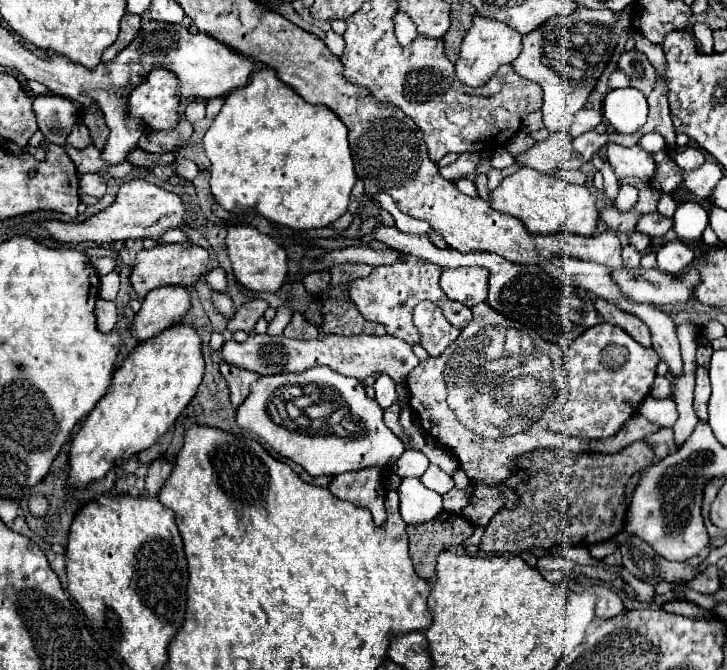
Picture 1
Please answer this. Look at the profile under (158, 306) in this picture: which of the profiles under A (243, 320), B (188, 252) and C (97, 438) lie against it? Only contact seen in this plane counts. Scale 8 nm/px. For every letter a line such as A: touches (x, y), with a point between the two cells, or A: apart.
A: apart
B: touches (163, 286)
C: touches (161, 331)

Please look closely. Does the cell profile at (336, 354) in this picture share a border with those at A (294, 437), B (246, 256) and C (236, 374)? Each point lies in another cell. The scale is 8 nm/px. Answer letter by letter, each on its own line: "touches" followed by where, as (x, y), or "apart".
A: touches (314, 366)
B: apart
C: touches (241, 368)

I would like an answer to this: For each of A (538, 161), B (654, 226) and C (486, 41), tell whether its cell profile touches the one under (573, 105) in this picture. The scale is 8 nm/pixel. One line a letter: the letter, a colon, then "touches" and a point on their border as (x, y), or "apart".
A: touches (559, 130)
B: apart
C: touches (519, 51)

